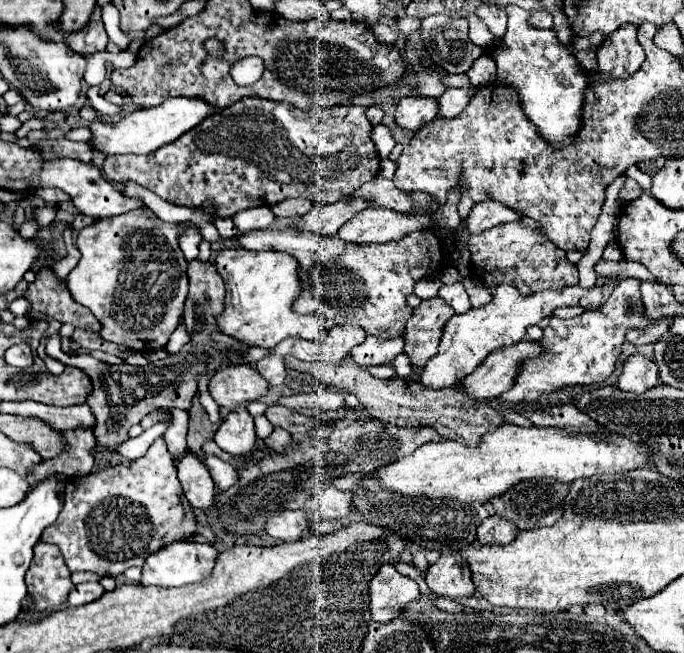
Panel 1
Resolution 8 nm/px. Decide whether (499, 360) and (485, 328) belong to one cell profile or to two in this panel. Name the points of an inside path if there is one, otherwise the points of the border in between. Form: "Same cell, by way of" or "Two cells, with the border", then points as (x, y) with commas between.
Two cells, with the border (458, 385), (464, 377), (471, 375), (488, 358), (488, 355), (500, 350), (502, 347), (509, 347), (526, 339)

